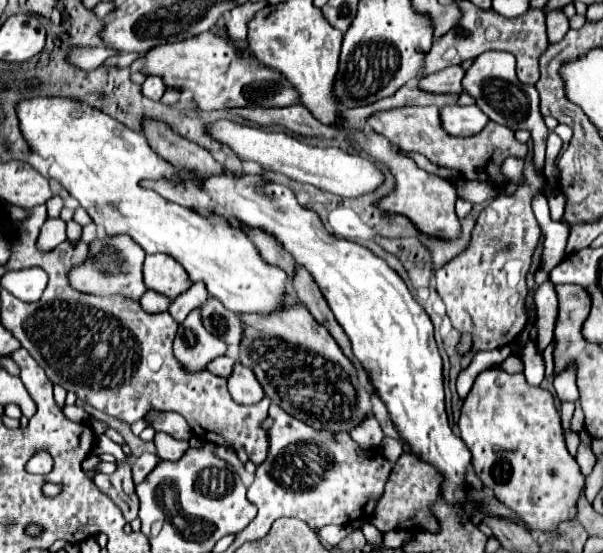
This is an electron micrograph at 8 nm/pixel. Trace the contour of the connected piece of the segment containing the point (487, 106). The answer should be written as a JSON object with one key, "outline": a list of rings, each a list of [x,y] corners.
{"outline":[[[488,51],[484,55],[480,55],[474,65],[466,71],[466,77],[462,81],[464,85],[464,91],[468,91],[474,99],[476,99],[476,105],[494,121],[494,123],[500,123],[504,127],[510,127],[510,129],[528,129],[532,133],[532,141],[536,141],[536,155],[534,155],[534,167],[538,167],[542,171],[544,167],[544,151],[546,151],[546,137],[548,137],[548,127],[542,119],[542,113],[538,109],[538,93],[536,93],[536,87],[534,85],[524,85],[518,81],[516,77],[516,59],[510,55],[510,53],[502,53],[502,51]]]}

